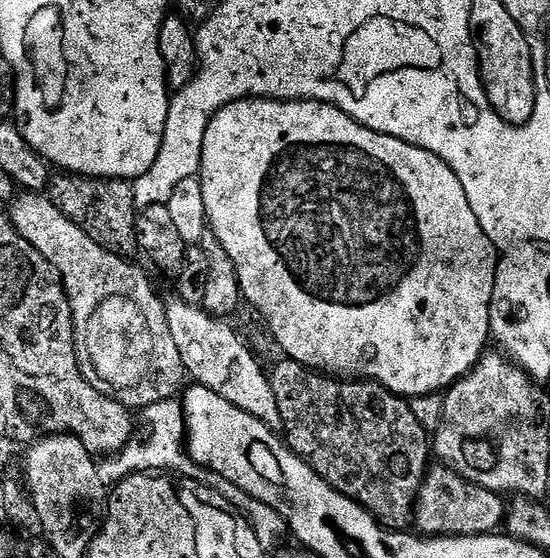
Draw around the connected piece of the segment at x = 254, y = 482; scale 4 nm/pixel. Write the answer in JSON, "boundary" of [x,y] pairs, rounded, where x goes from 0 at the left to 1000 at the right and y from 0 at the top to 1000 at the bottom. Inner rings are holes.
{"boundary":[[[367,690],[345,692],[327,719],[338,754],[338,805],[347,823],[391,855],[416,862],[495,909],[495,860],[480,860],[480,781],[473,781],[473,767],[484,756]],[[444,753],[465,760],[465,767],[444,767]],[[480,875],[487,875],[487,882],[480,882]]]}

